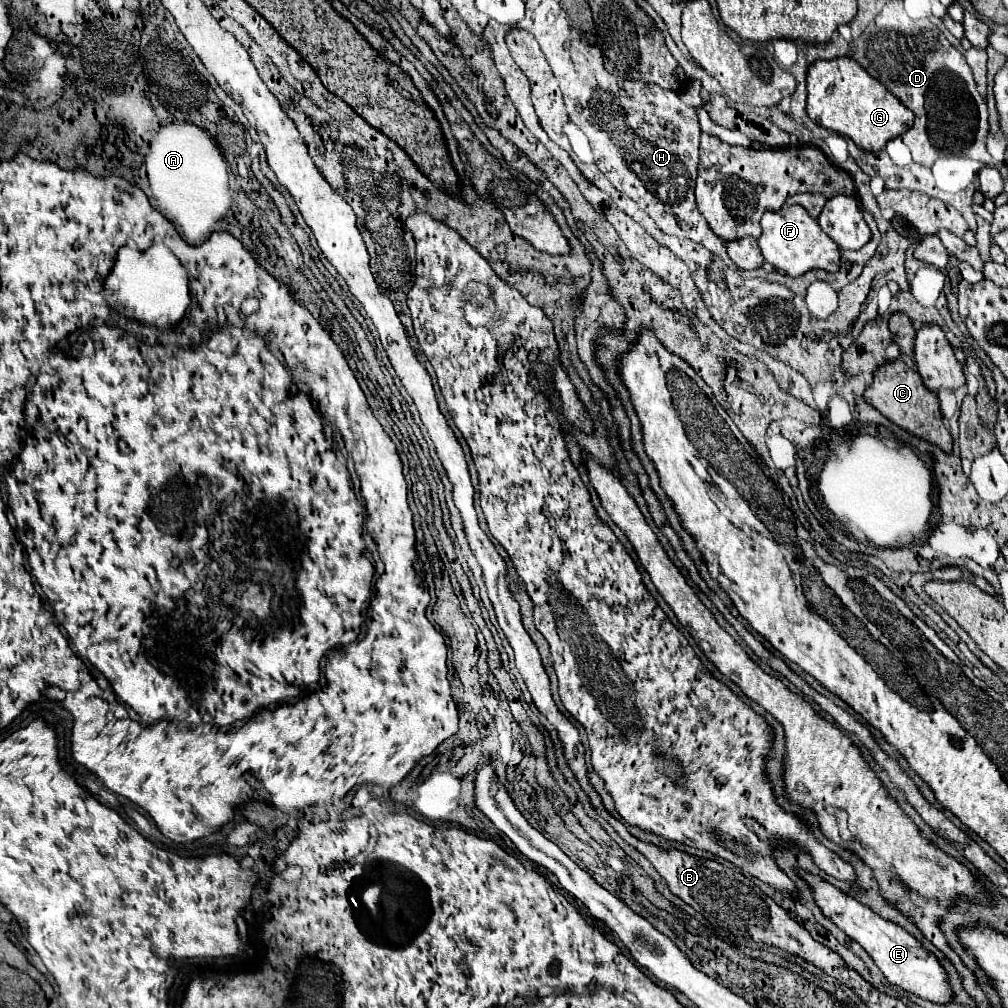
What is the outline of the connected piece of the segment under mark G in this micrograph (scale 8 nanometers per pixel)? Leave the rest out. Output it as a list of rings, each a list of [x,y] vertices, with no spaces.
[[[819,59],[807,69],[807,115],[817,125],[847,135],[865,151],[881,151],[887,141],[903,135],[913,125],[913,113],[873,79],[855,59]]]

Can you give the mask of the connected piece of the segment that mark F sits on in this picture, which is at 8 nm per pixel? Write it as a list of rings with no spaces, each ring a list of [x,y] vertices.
[[[785,205],[779,211],[765,213],[761,219],[761,229],[761,237],[757,239],[759,249],[763,253],[763,259],[777,271],[791,277],[799,277],[811,269],[825,269],[829,273],[839,271],[839,247],[819,229],[819,223],[811,219],[803,207]]]

